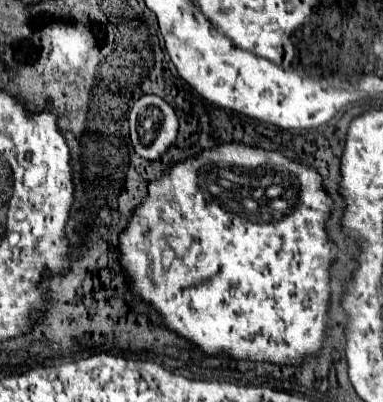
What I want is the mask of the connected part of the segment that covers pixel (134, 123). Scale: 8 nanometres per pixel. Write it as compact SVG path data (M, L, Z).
M143 95L135 101L131 115L131 143L145 159L157 159L177 137L177 115L173 107L157 97Z

